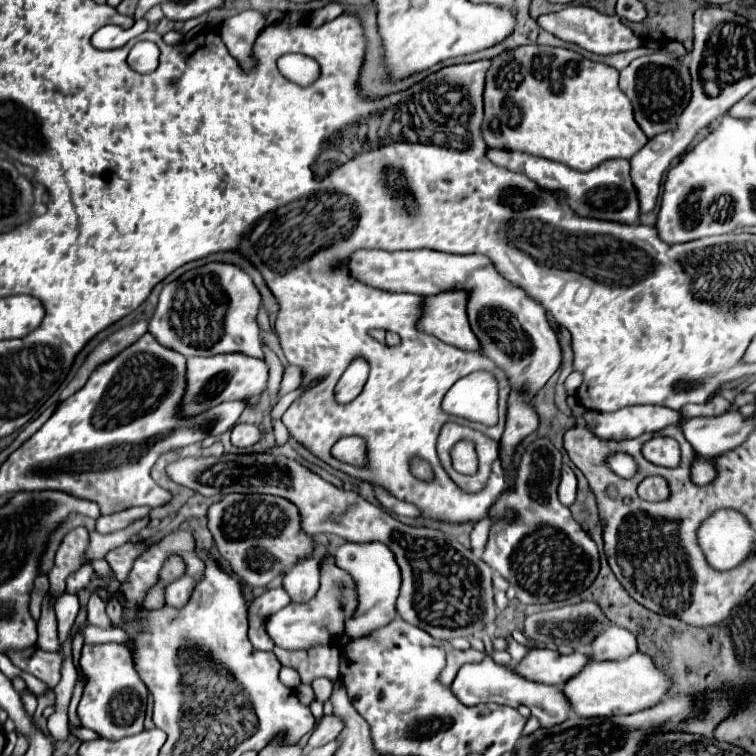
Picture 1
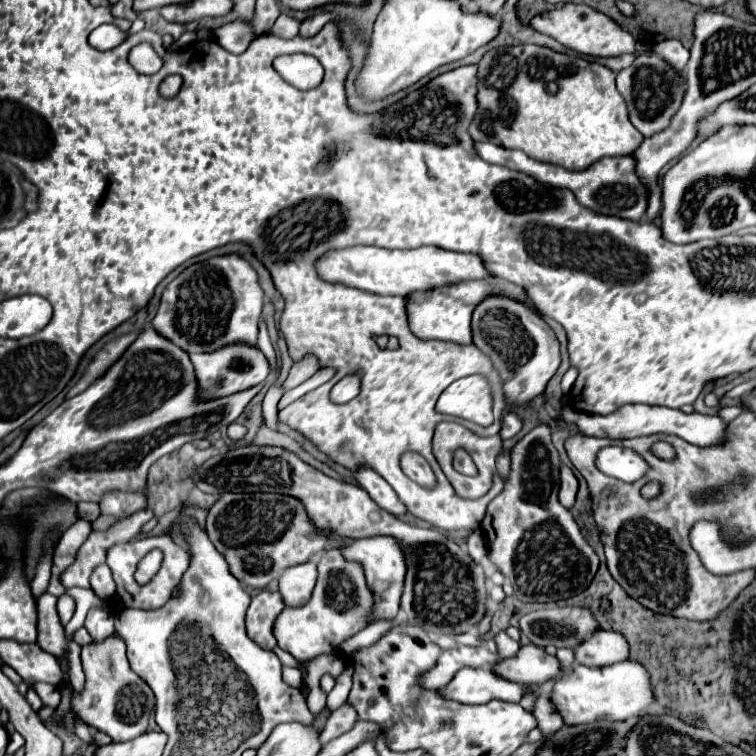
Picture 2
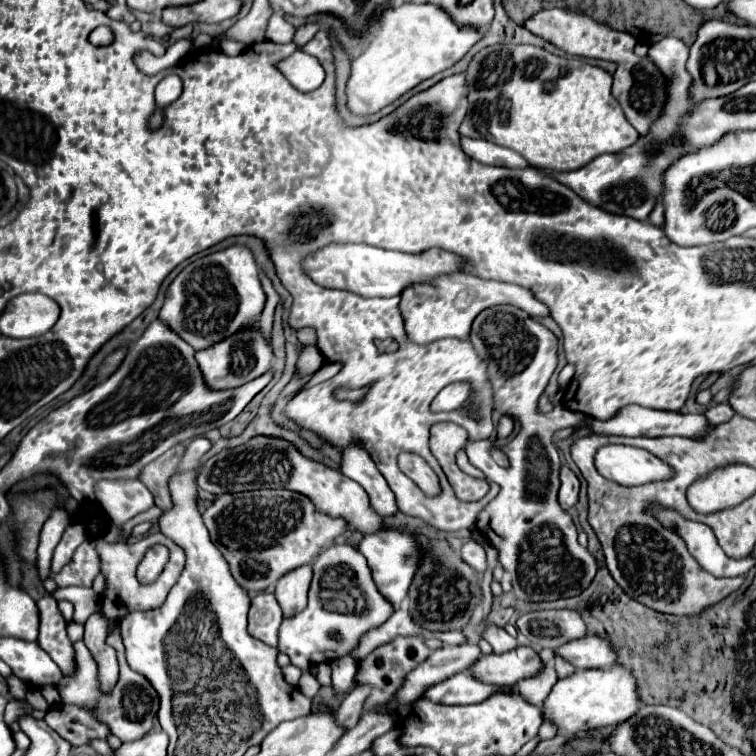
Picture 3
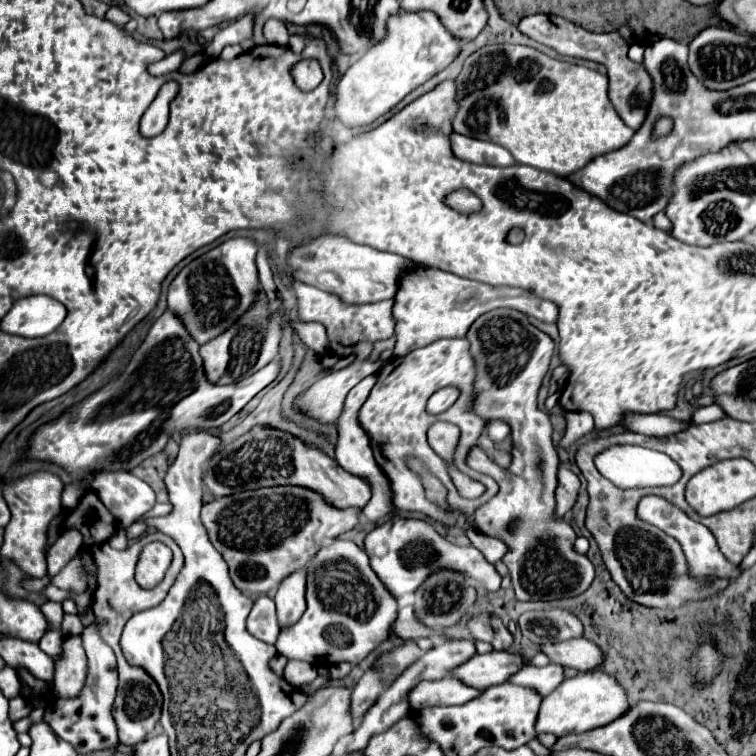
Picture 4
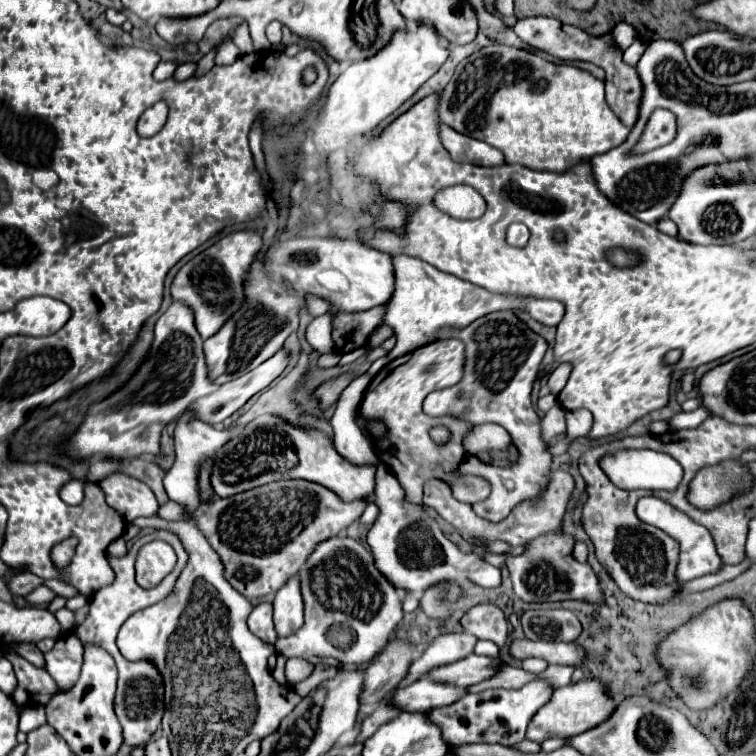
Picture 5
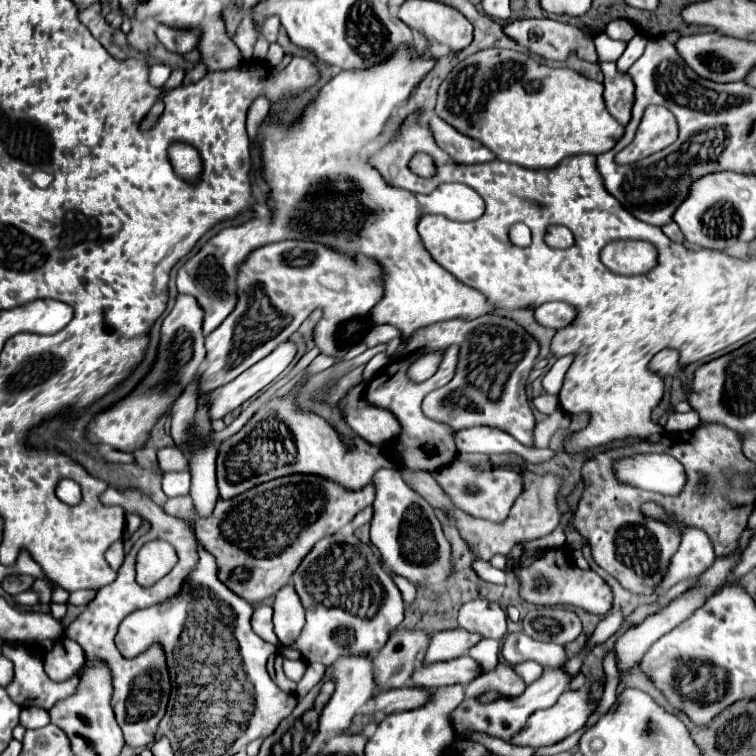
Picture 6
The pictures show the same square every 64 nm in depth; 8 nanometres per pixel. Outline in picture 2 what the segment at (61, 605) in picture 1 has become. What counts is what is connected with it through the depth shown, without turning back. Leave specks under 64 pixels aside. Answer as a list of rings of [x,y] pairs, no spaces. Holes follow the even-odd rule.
[[[60,596],[58,598],[58,616],[62,620],[62,624],[66,624],[74,614],[74,600],[70,596]]]

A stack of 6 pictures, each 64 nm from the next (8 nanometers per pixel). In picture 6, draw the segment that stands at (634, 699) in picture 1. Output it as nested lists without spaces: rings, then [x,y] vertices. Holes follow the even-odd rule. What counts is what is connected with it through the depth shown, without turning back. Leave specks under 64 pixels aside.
[[[566,690],[564,696],[560,696],[560,700],[552,708],[544,708],[540,712],[534,712],[528,718],[528,724],[510,740],[510,744],[514,744],[514,746],[530,746],[530,748],[552,746],[552,744],[568,738],[576,730],[580,730],[586,724],[586,720],[590,718],[590,714],[594,710],[596,710],[596,706],[590,704],[590,700],[588,700],[588,696],[586,696],[584,690],[578,690],[578,692]]]

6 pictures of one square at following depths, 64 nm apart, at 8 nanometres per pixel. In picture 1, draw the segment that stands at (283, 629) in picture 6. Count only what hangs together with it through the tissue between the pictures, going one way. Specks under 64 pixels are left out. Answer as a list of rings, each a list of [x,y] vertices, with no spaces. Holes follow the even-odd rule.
[[[306,558],[284,574],[282,588],[288,592],[292,602],[300,604],[316,594],[320,584],[318,580],[320,580],[320,562],[314,558]]]

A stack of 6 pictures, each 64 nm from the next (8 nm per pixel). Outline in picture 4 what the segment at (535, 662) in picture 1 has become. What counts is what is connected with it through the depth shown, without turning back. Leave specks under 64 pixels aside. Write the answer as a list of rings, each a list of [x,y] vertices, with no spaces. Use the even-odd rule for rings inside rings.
[[[490,652],[490,654],[476,654],[468,662],[454,668],[450,674],[464,684],[472,684],[472,688],[488,688],[506,682],[510,674],[520,670],[522,660],[510,652]]]

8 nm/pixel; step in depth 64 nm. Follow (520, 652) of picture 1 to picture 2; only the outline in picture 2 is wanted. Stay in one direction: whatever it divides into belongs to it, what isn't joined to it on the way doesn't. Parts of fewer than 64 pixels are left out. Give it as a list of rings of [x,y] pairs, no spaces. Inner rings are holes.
[[[498,632],[498,634],[494,636],[494,642],[496,642],[498,654],[500,654],[502,658],[506,658],[506,656],[516,656],[516,652],[518,652],[518,648],[520,648],[520,644],[518,644],[516,640],[512,640],[506,632]]]

